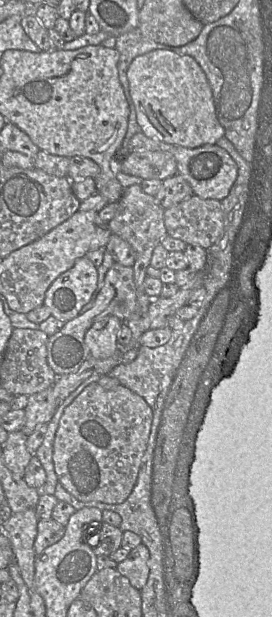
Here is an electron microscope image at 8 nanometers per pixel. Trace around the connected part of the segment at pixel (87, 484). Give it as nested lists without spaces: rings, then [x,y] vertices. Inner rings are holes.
[[[98,383],[90,384],[65,408],[59,421],[53,445],[53,463],[59,482],[72,496],[82,502],[124,502],[137,482],[151,424],[151,407],[129,388],[119,385],[107,390]]]

